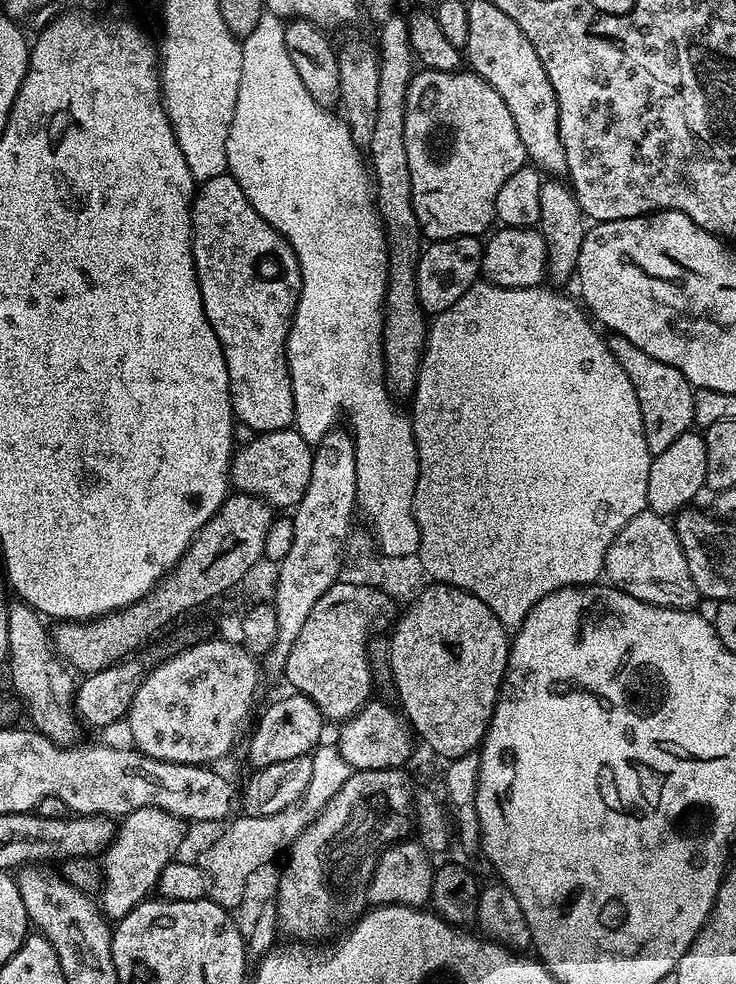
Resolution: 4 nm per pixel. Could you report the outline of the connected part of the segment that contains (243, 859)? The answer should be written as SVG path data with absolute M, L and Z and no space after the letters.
M321 743L311 753L311 757L314 774L310 774L310 786L306 786L301 800L288 804L286 810L281 812L255 814L256 816L237 815L227 825L229 828L205 850L202 867L214 881L214 899L217 904L229 910L236 910L236 907L243 905L246 878L259 865L275 861L279 852L280 855L287 853L292 843L302 834L302 830L306 830L308 823L318 818L330 798L338 794L338 790L342 790L344 783L353 774L354 769L346 762L346 758L342 758L335 743Z

